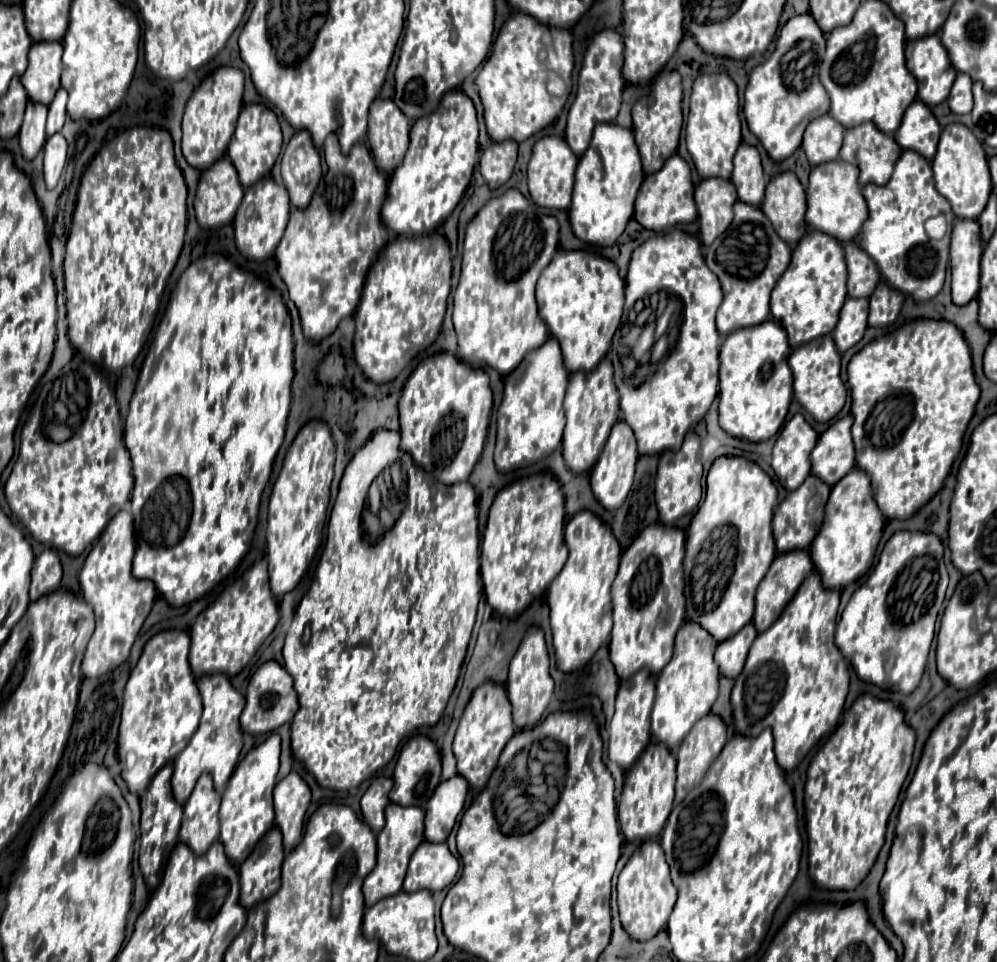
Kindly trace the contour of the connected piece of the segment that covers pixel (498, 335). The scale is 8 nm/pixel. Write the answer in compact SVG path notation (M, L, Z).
M510 189L506 191L502 197L496 197L496 199L490 199L480 211L478 215L468 223L468 229L466 229L466 237L464 237L464 251L462 251L462 275L460 275L460 281L458 281L458 287L454 291L454 313L452 313L452 321L454 321L454 329L456 329L456 335L458 335L458 359L472 365L474 367L474 361L480 361L480 363L486 363L488 367L496 369L500 375L508 375L512 373L524 359L524 355L532 349L538 349L540 345L544 345L544 341L548 339L548 329L546 325L540 321L538 317L538 307L536 307L536 299L534 299L534 291L536 291L536 281L540 277L540 273L548 267L548 263L552 261L554 253L558 251L558 221L556 217L552 215L546 215L542 213L538 207L534 207L518 189Z

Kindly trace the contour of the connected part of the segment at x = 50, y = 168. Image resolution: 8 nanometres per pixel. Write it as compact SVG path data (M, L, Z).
M60 133L48 137L44 145L44 179L48 189L54 189L62 175L62 169L66 165L66 151L68 151L66 139Z

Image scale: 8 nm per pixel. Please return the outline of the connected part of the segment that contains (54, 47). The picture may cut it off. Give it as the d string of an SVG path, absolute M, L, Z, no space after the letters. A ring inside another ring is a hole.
M58 41L34 43L30 49L30 63L22 75L22 85L30 101L50 105L52 97L60 89L60 71L62 71L62 45Z

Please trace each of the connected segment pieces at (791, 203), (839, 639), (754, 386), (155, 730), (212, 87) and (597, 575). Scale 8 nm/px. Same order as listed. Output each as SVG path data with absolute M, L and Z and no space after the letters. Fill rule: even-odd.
M786 171L768 183L762 211L772 221L776 233L794 247L802 235L806 213L804 187L794 173Z
M898 531L884 545L884 551L876 567L872 569L866 583L860 589L856 589L836 627L836 647L842 651L844 659L854 667L856 675L862 681L878 687L886 685L888 689L900 691L904 695L914 693L914 689L920 685L920 679L928 661L928 651L934 639L936 619L942 609L946 587L948 587L948 571L942 557L944 557L944 545L932 533ZM888 657L894 657L890 671L886 669Z
M764 321L756 327L746 327L730 333L720 349L720 427L738 439L760 443L770 439L782 427L790 401L792 401L792 371L788 367L788 357L792 349L784 327L774 321Z
M172 629L154 635L144 645L144 653L126 683L118 735L118 759L124 763L128 751L138 755L136 765L122 771L122 779L136 795L146 791L152 777L188 745L190 737L198 729L202 699L188 663L189 651L190 635L186 631Z
M220 67L210 77L206 77L200 87L192 93L186 103L184 119L182 119L182 153L186 161L194 169L208 169L212 163L226 155L226 147L236 127L236 119L242 107L242 91L244 91L244 73L234 67Z
M580 511L568 521L564 541L570 557L548 589L548 607L556 649L556 665L560 671L572 673L582 669L594 657L594 653L610 639L610 587L618 573L620 545L612 535L612 529L602 523L592 511Z

